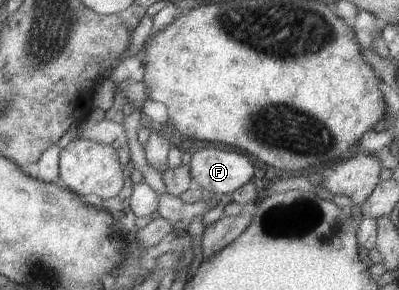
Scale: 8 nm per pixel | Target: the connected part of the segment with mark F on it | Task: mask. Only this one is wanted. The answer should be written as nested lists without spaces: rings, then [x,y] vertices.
[[[209,147],[201,148],[199,151],[192,150],[192,154],[187,165],[192,185],[203,189],[208,195],[231,193],[234,189],[247,183],[251,179],[253,171],[255,171],[251,161],[245,155],[241,155],[241,153],[234,150],[223,151],[223,149]]]

